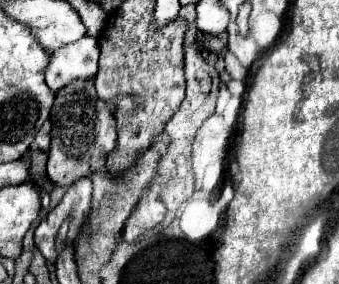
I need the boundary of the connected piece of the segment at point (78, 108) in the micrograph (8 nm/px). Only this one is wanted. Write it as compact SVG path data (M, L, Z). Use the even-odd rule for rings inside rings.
M75 80L71 84L67 84L63 90L55 92L55 102L51 108L51 116L49 116L53 130L51 130L51 148L49 148L49 160L47 160L47 176L61 186L69 186L75 180L89 176L91 172L99 170L105 166L105 158L107 154L115 148L115 114L111 110L111 106L107 106L107 102L103 102L97 96L95 90L95 80Z

